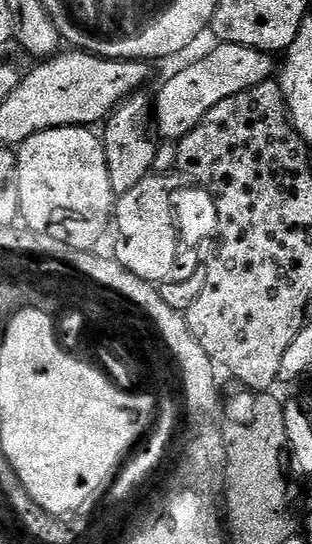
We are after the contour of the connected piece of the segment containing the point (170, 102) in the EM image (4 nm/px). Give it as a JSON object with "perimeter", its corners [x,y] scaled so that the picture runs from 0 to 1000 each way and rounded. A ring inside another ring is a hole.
{"perimeter":[[[689,81],[676,97],[651,101],[638,112],[596,119],[561,142],[532,149],[532,158],[500,178],[500,222],[506,237],[548,263],[599,252],[667,211],[679,197],[718,189],[718,182],[753,178],[833,153],[869,147],[885,134],[878,112],[862,96],[779,83]],[[506,193],[506,208],[503,208]]]}

